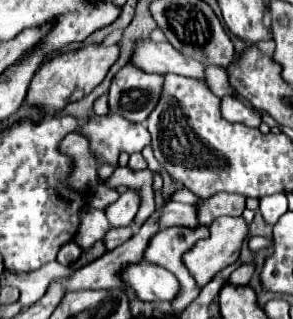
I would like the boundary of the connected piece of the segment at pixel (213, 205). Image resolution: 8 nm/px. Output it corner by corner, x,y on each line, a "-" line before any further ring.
215,194
197,204
199,224
211,224
219,216
241,216
245,210
245,198
237,194

